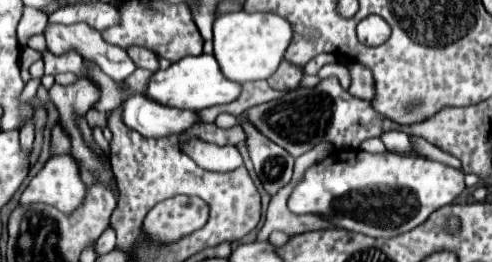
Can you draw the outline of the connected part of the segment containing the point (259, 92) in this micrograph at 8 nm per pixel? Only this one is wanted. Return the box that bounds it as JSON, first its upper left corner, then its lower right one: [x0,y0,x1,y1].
[199,81,289,123]

